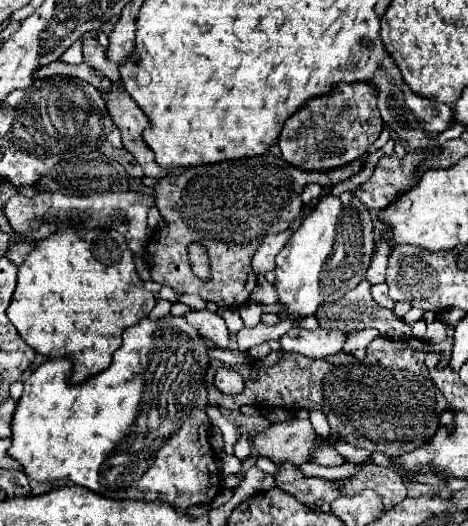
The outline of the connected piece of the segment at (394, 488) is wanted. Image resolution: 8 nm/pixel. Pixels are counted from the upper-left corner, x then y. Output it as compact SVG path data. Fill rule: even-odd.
M372 461L360 463L360 473L348 479L338 479L334 483L342 489L342 495L350 495L350 497L364 487L374 489L382 497L386 509L394 507L394 503L400 503L402 499L408 497L402 475L398 475L394 467L380 467Z

